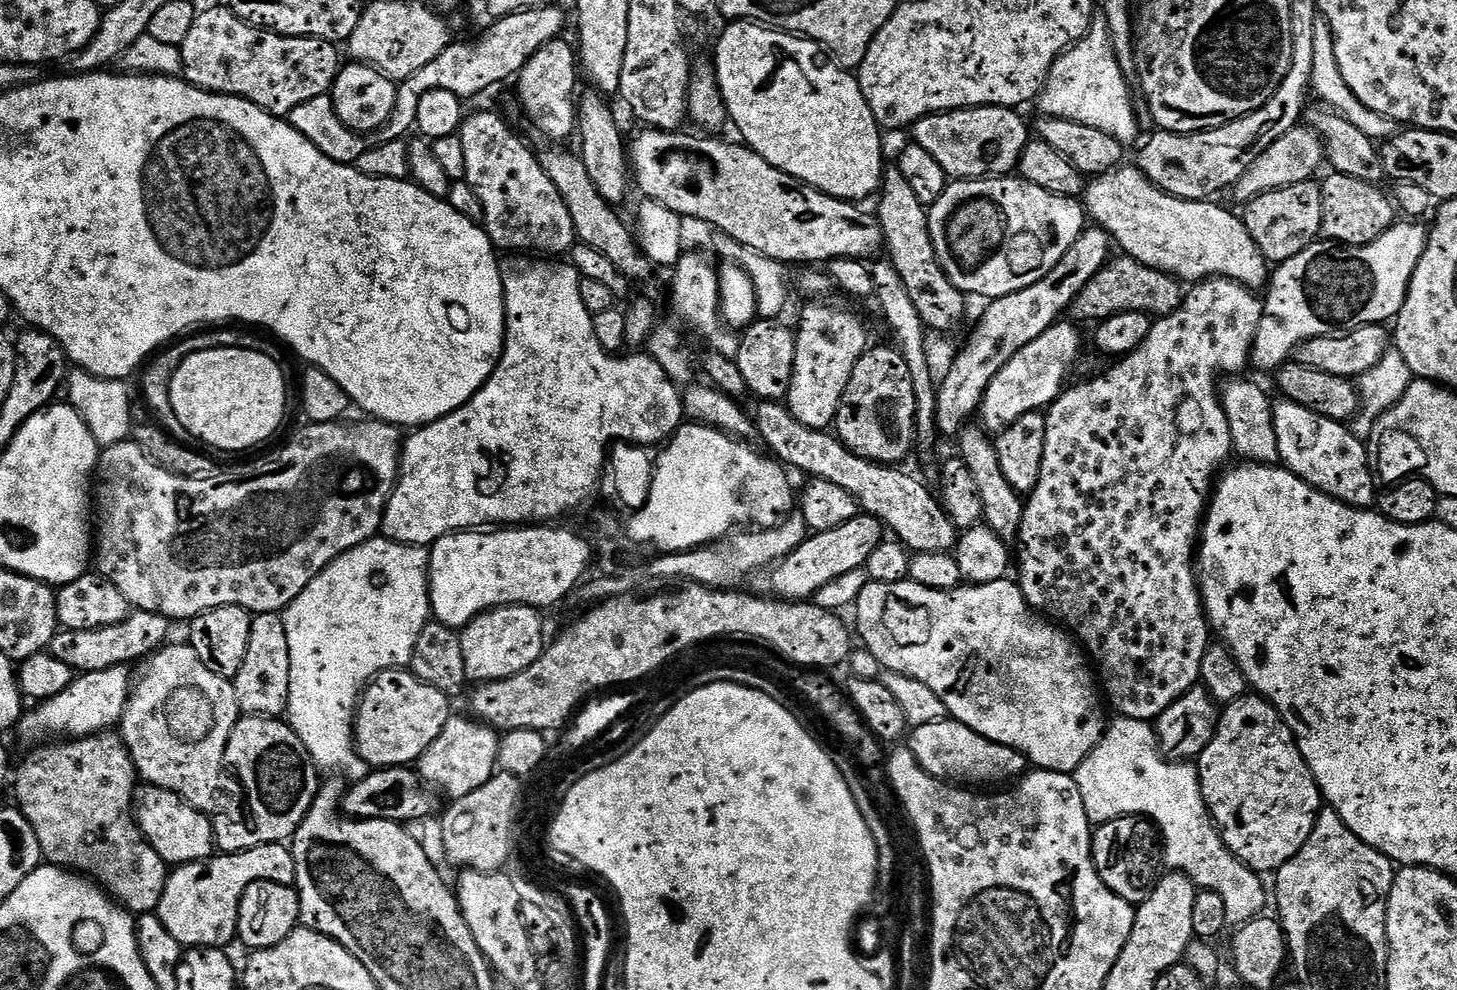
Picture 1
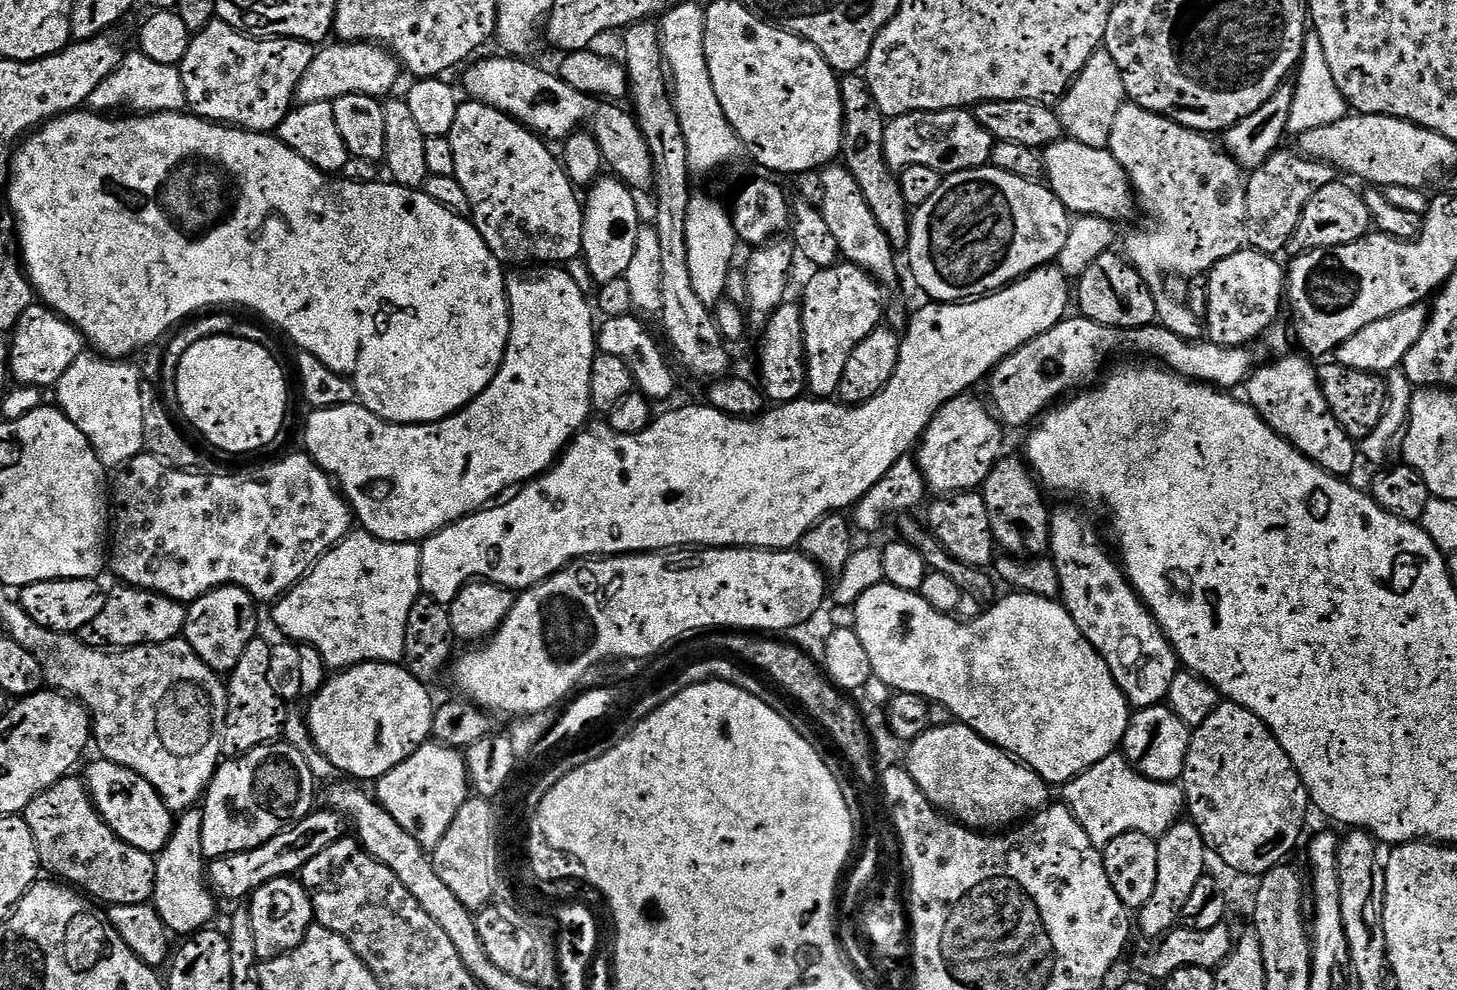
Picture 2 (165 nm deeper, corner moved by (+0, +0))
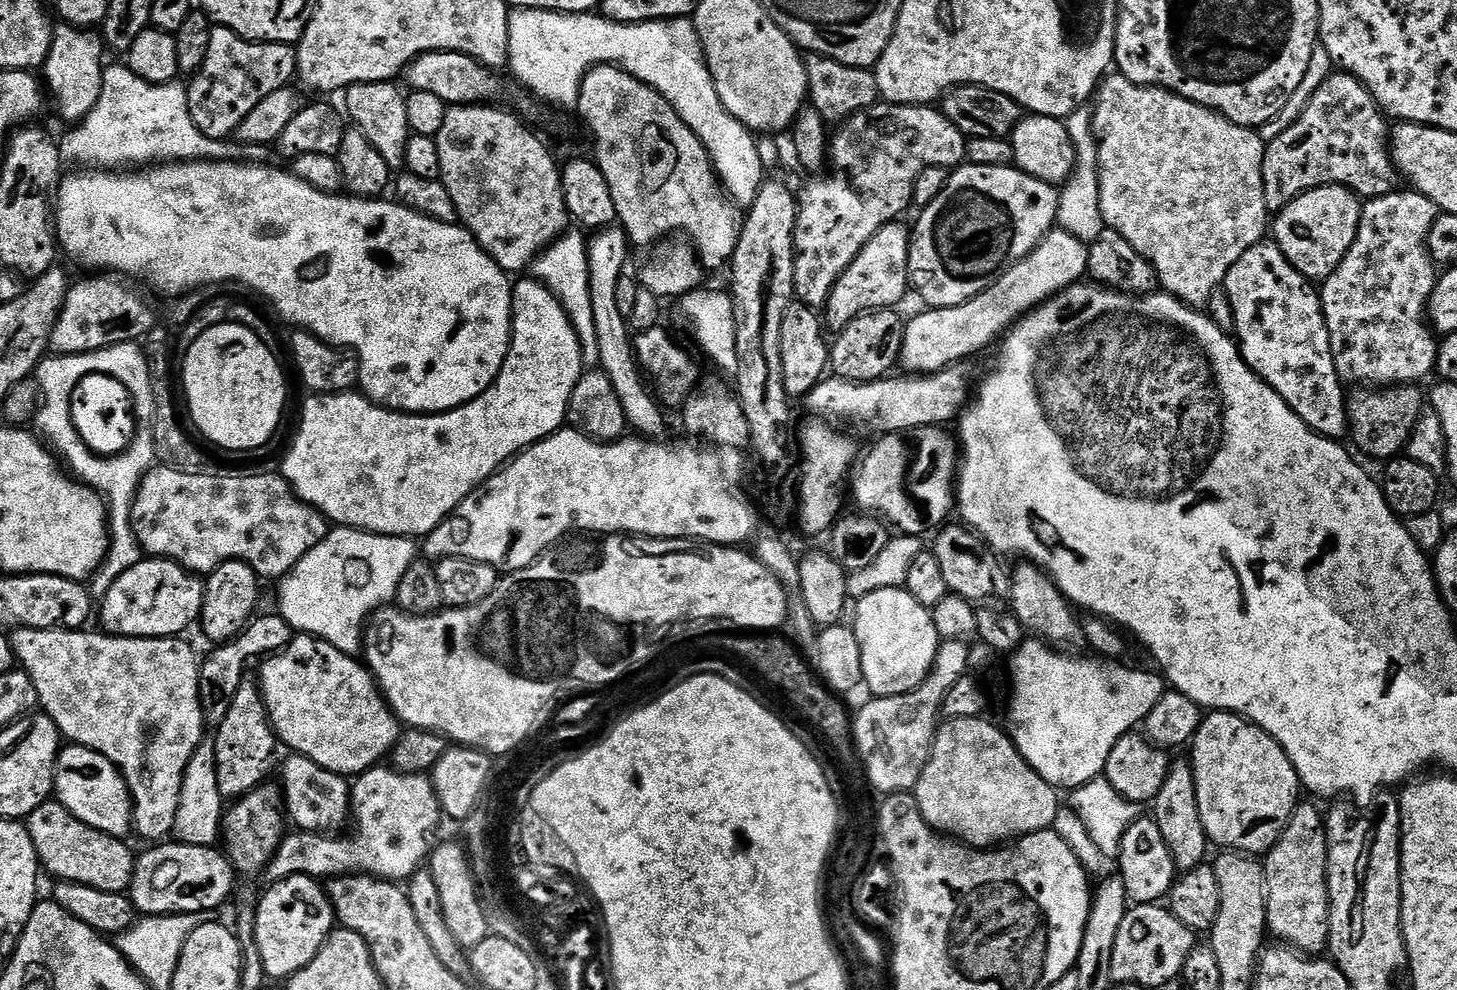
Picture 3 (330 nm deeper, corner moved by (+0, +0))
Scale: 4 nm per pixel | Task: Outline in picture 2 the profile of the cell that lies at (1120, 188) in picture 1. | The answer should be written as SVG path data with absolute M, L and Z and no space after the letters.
M1061 138L1057 144L1043 149L1044 175L1047 187L1060 199L1062 206L1076 216L1101 216L1103 220L1128 220L1138 212L1136 193L1126 170L1107 148L1086 146L1071 138Z

